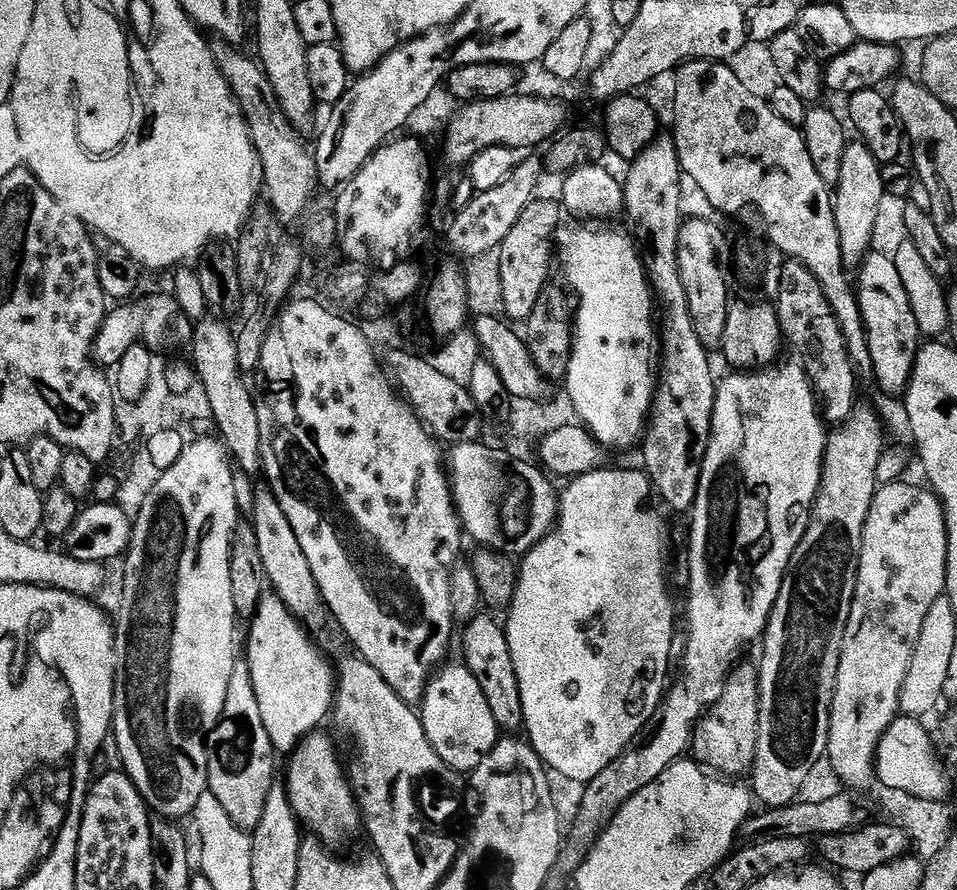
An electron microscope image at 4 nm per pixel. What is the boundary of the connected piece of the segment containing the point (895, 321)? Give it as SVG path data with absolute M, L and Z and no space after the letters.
M869 251L859 268L858 299L864 319L864 332L868 335L870 358L874 362L875 383L880 383L884 392L903 393L911 379L916 354L922 347L922 333L914 318L910 298L902 286L902 278L898 275L898 266L893 257Z

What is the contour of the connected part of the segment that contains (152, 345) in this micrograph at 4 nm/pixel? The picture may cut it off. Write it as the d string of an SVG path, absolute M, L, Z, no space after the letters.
M171 295L148 296L137 304L125 303L116 306L104 317L101 330L104 336L97 333L96 339L100 341L100 359L96 364L100 366L115 366L120 363L122 354L134 344L141 343L153 353L168 352L171 348L180 348L189 343L194 335L193 323L182 315L175 299Z

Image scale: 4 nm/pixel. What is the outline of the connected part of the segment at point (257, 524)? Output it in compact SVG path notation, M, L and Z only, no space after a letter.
M264 490L264 493L256 500L256 505L252 508L252 520L250 526L256 532L258 538L258 554L262 554L262 566L267 583L276 587L275 595L288 605L293 613L301 614L308 620L316 616L316 611L321 611L322 601L320 591L314 582L314 574L310 570L310 562L306 562L306 554L302 554L302 546L298 546L298 538L294 535L290 522L286 522L286 514L282 514L282 506L273 498L271 491Z

